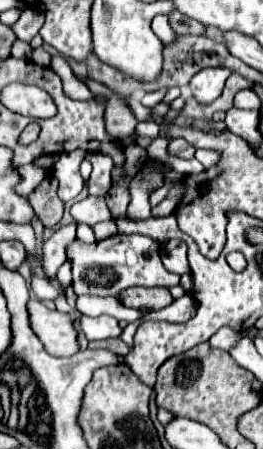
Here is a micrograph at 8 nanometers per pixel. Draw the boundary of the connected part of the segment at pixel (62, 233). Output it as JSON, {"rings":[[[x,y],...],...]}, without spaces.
{"rings":[[[77,223],[59,227],[51,235],[51,239],[47,239],[43,243],[41,267],[43,267],[43,273],[47,279],[55,279],[59,267],[65,263],[65,247],[75,239],[75,229],[77,229]]]}

